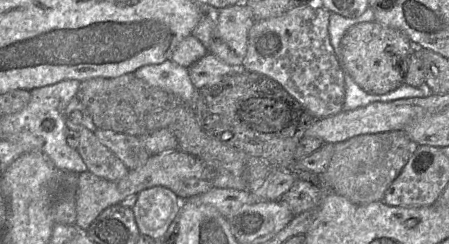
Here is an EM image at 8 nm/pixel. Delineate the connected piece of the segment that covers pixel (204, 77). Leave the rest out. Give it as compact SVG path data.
M208 53L188 67L190 79L196 89L212 86L221 81L225 76L236 73L239 70L211 53Z

